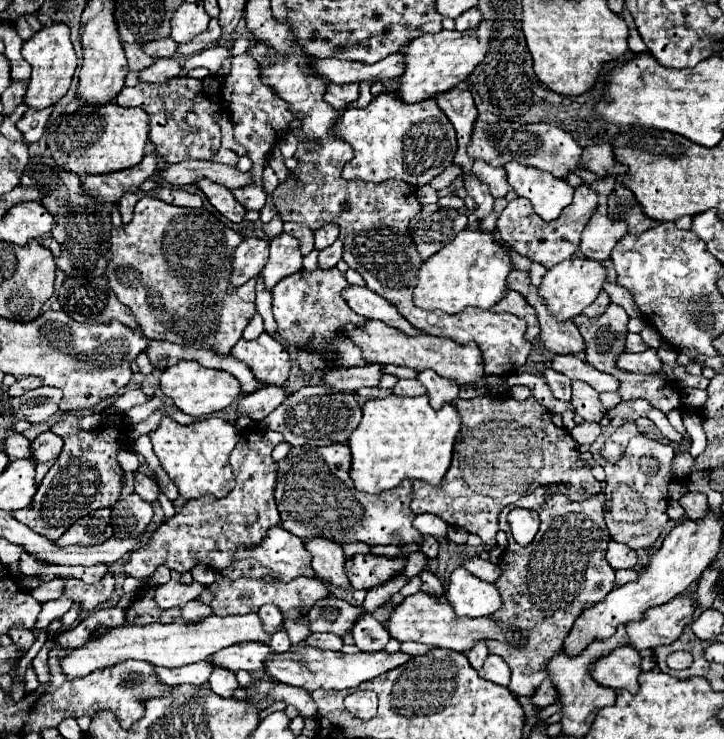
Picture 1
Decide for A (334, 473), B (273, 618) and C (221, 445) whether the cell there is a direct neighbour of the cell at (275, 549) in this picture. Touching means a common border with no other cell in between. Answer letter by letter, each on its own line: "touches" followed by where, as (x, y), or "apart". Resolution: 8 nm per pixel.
A: touches (291, 533)
B: apart
C: apart

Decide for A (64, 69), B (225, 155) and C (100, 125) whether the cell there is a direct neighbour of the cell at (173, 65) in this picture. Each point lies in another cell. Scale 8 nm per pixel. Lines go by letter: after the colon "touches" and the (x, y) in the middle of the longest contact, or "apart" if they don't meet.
A: apart
B: apart
C: apart

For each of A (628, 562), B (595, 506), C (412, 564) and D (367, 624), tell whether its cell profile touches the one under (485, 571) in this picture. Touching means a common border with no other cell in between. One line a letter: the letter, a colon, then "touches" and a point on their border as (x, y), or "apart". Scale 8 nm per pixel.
A: apart
B: touches (500, 573)
C: apart
D: apart

